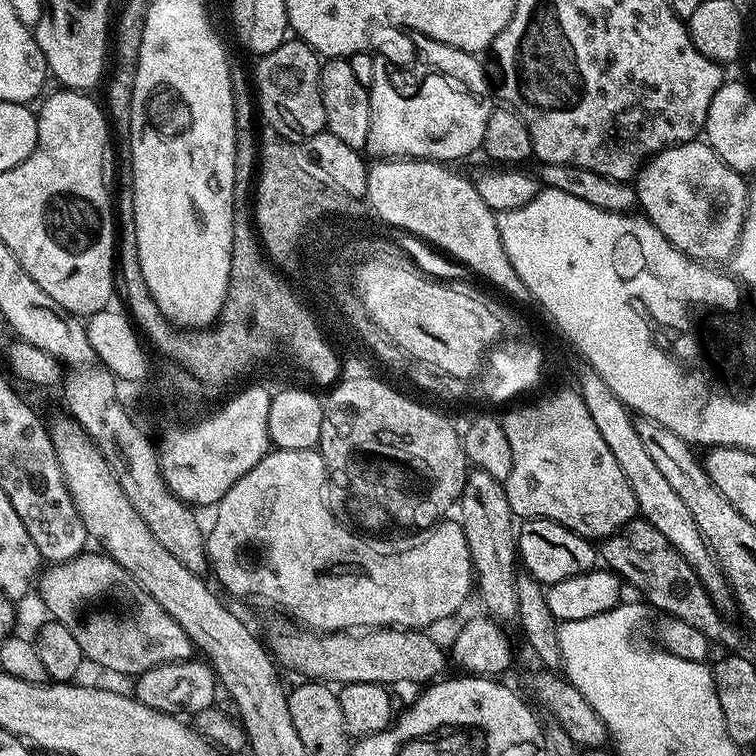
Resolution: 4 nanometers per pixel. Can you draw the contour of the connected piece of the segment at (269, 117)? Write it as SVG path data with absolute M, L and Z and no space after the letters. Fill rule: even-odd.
M299 38L285 39L278 46L278 50L270 50L270 54L259 57L256 63L256 76L254 72L254 96L258 101L258 112L264 115L263 123L273 127L277 134L290 141L299 142L310 138L314 134L325 131L326 110L322 106L320 93L320 65L321 57Z

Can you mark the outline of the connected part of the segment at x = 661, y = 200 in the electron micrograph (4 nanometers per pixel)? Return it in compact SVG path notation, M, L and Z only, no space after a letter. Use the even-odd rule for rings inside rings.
M703 139L673 144L652 157L634 177L639 211L691 260L727 262L736 253L748 210L749 185Z

